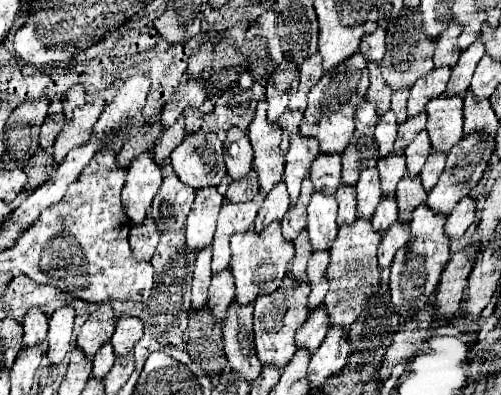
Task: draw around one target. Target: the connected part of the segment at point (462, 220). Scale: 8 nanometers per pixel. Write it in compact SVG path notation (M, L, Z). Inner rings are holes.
M463 196L459 204L451 210L447 224L445 224L445 234L449 238L461 238L467 228L475 222L475 198L473 196Z

